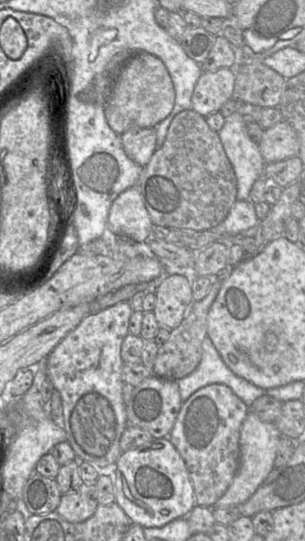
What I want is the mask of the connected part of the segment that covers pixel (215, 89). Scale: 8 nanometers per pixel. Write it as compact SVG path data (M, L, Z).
M220 68L214 72L203 72L192 94L192 109L203 117L221 110L223 105L234 98L235 68Z

